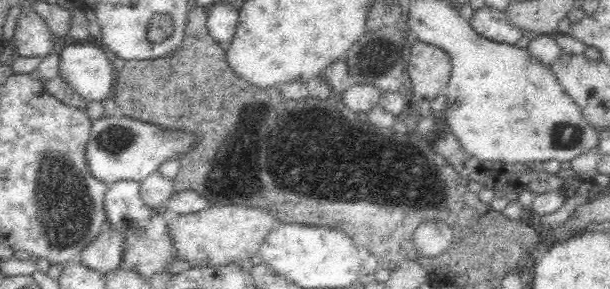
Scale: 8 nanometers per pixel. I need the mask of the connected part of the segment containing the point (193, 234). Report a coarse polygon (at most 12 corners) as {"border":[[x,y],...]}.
{"border":[[207,205],[167,217],[174,256],[191,267],[258,254],[271,215]]}

